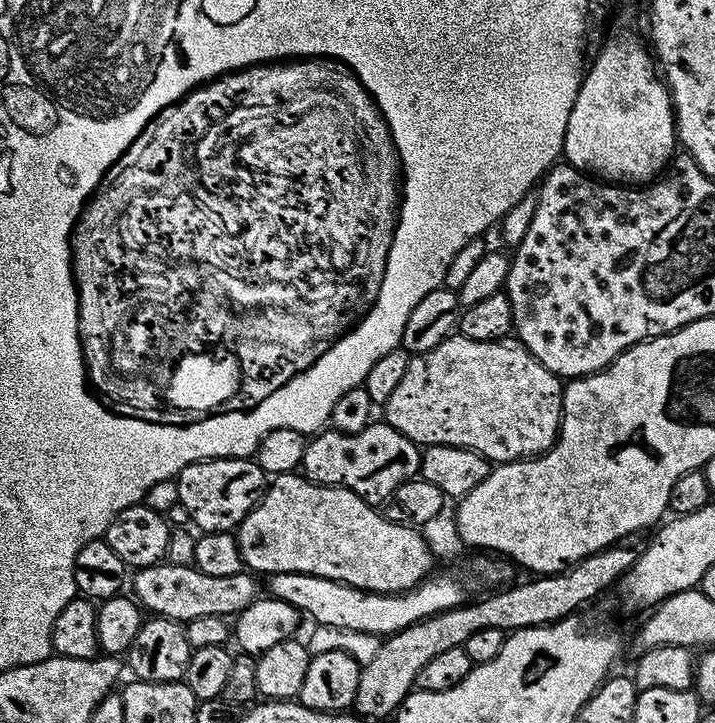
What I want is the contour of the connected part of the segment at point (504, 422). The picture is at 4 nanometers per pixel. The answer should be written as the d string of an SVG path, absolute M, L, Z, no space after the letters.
M452 334L440 345L434 346L426 353L413 355L406 366L406 374L402 374L402 382L398 382L398 387L394 389L394 394L382 406L384 412L383 419L394 430L398 430L406 438L410 438L416 444L427 446L430 444L449 444L459 448L468 448L471 452L477 452L490 462L496 464L508 464L512 460L527 460L533 456L543 456L553 444L556 437L560 434L560 420L564 416L564 384L561 377L555 376L534 354L522 346L522 342L515 338L505 338L502 340L491 340L490 342L478 342L459 334Z

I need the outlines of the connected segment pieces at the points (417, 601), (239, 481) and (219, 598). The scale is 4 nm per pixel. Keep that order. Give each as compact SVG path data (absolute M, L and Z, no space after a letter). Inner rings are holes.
M273 572L267 580L269 597L286 601L305 617L313 616L317 625L368 632L381 638L406 630L406 626L414 626L414 622L422 622L434 614L456 608L466 600L463 582L448 572L442 573L437 580L425 580L409 592L364 592L349 584L339 584L337 580L301 572Z
M225 458L194 462L182 469L175 481L180 495L179 507L188 511L201 533L232 532L260 503L268 490L270 476L255 459Z
M161 562L154 566L135 569L133 576L136 577L133 580L131 577L130 588L133 588L131 591L135 599L149 613L164 616L168 620L187 622L203 616L232 618L258 599L257 577L248 570L241 570L238 574L226 574L226 578L217 578L215 574L202 574L193 565Z

